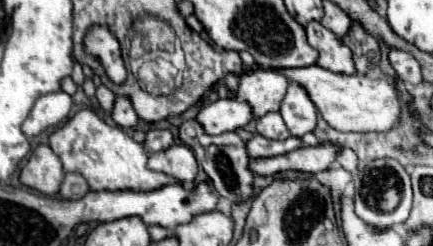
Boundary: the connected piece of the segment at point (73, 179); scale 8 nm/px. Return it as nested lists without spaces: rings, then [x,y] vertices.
[[[67,172],[63,176],[63,182],[61,182],[61,188],[59,188],[59,196],[65,198],[65,200],[77,200],[77,198],[83,198],[83,194],[89,192],[89,186],[85,182],[85,178],[81,174],[75,174],[75,172]]]

